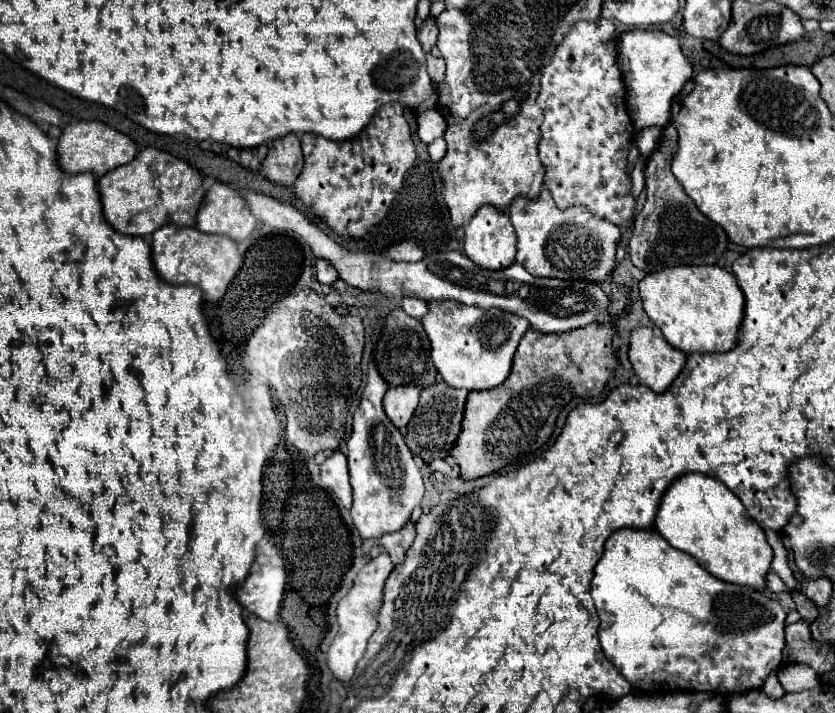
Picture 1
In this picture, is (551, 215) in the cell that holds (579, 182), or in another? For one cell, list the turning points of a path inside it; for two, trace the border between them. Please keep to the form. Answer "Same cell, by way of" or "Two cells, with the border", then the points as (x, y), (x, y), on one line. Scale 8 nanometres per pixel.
Two cells, with the border (544, 187), (550, 190), (553, 200), (560, 209), (564, 210), (572, 205), (583, 205), (592, 213), (605, 217), (608, 221), (619, 225), (622, 235)

